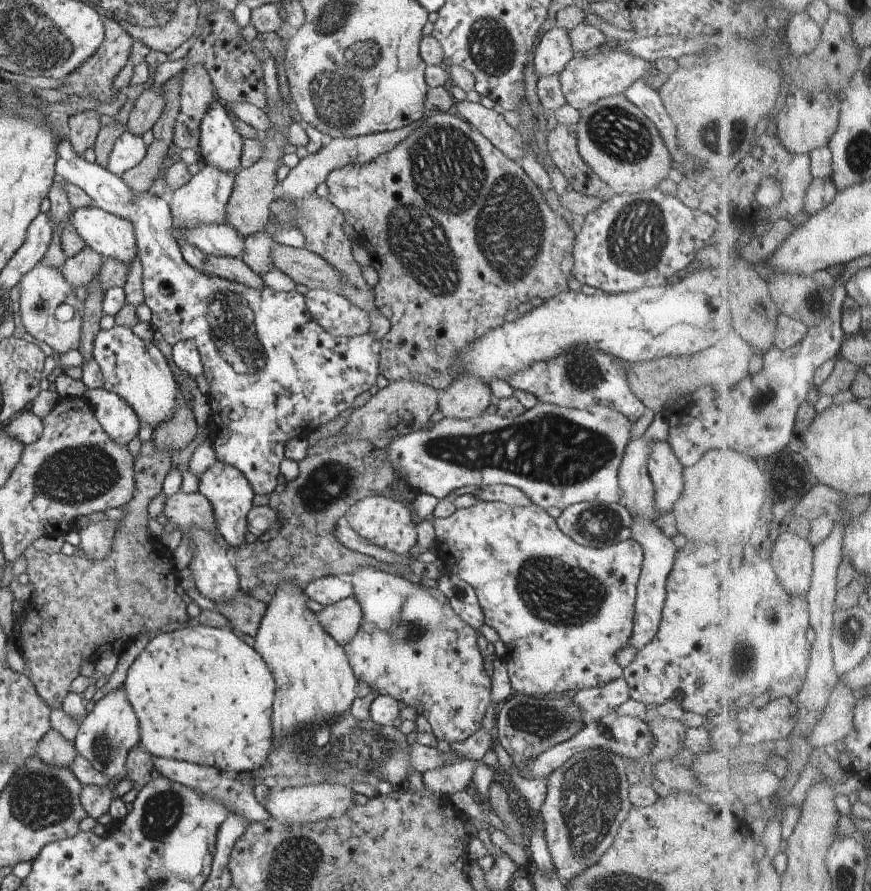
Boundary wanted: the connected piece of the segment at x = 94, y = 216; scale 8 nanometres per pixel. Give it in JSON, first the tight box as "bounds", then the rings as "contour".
{"bounds":[68,203,137,265],"contour":[[[94,203],[78,207],[70,214],[68,223],[102,258],[112,257],[129,265],[134,261],[137,242],[135,228],[130,221],[103,211]]]}

